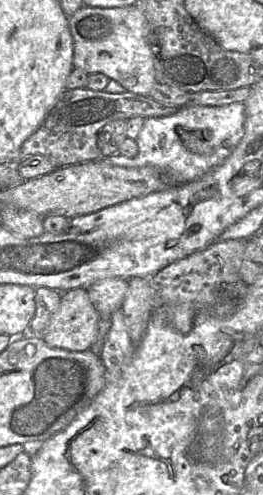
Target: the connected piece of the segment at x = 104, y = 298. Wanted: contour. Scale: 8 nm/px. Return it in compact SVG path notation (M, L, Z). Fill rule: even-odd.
M104 279L87 288L89 298L100 315L120 310L128 290L129 279Z

